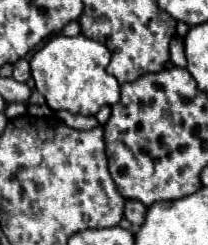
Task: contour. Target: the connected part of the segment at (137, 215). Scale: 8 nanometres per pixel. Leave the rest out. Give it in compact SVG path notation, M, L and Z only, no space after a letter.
M127 200L125 202L125 218L135 228L139 228L145 222L145 212L147 212L147 206L143 206L141 202L137 202L137 200Z

